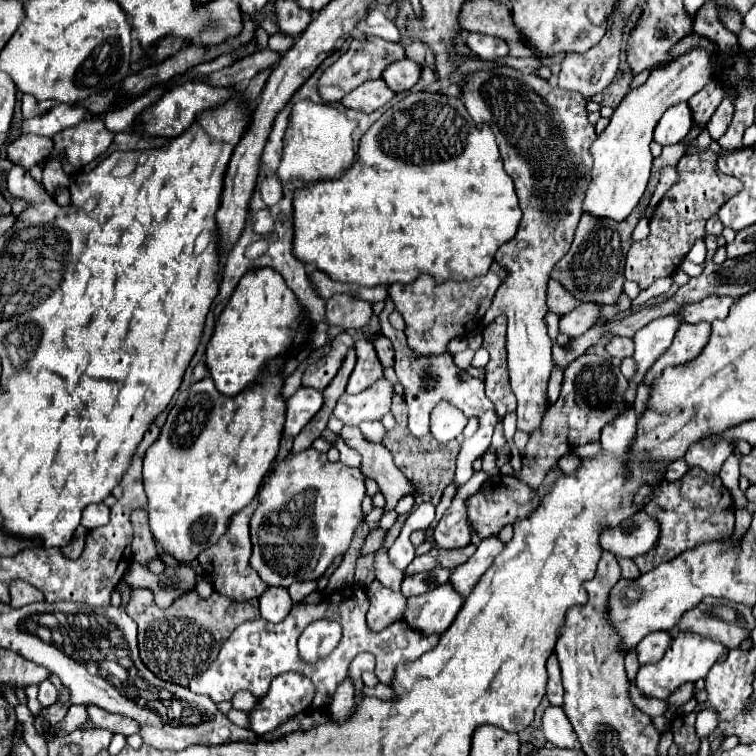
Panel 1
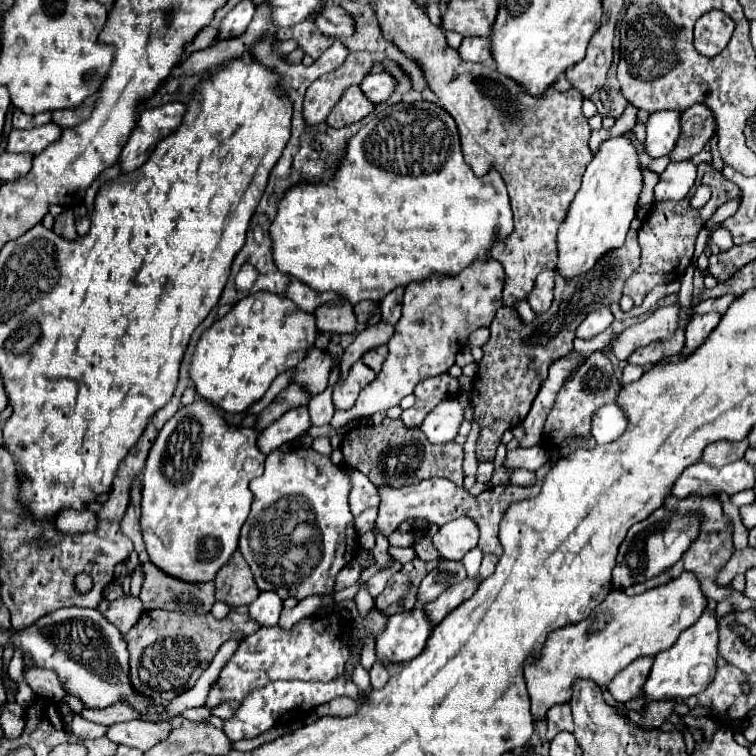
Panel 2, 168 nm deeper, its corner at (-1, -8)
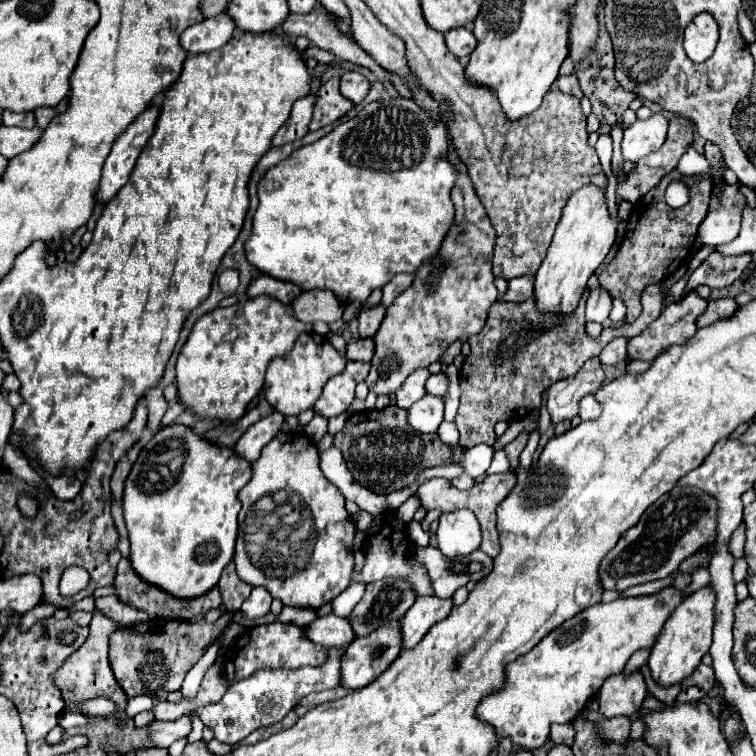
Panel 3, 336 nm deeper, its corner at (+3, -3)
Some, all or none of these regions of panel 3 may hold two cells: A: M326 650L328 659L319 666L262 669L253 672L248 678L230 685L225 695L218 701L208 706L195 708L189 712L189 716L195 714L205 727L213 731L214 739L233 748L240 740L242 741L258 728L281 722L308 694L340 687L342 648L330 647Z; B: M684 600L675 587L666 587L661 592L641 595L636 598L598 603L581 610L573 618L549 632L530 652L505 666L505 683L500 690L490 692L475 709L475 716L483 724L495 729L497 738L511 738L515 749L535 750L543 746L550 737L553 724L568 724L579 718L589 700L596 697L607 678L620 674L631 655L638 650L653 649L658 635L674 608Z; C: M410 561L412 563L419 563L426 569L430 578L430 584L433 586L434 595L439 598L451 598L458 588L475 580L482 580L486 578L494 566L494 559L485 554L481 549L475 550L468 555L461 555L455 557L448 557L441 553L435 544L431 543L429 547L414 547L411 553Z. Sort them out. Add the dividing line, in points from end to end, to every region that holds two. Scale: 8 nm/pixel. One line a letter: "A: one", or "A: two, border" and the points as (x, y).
A: one
B: one
C: one

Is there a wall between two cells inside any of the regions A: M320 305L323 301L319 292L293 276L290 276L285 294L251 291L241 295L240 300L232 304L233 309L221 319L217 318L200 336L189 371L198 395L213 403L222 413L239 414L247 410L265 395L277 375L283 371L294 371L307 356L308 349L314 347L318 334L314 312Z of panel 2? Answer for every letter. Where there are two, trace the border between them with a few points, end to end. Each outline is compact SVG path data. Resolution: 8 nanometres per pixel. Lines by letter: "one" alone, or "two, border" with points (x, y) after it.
A: two, border (283, 294), (299, 308), (313, 314)

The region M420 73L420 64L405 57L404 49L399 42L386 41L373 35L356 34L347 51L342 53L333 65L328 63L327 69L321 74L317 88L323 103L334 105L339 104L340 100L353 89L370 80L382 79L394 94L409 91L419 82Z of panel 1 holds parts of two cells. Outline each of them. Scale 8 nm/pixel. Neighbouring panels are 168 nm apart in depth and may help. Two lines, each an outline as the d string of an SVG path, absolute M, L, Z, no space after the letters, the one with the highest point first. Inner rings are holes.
M356 34L347 51L342 53L333 65L328 63L327 69L322 72L317 84L321 100L329 105L339 104L346 94L351 93L353 89L357 89L359 85L363 85L365 81L381 79L382 72L393 61L401 61L405 58L404 49L399 42L386 41L373 35Z
M405 58L401 61L393 61L382 72L382 80L394 94L409 91L419 82L421 66L413 59Z

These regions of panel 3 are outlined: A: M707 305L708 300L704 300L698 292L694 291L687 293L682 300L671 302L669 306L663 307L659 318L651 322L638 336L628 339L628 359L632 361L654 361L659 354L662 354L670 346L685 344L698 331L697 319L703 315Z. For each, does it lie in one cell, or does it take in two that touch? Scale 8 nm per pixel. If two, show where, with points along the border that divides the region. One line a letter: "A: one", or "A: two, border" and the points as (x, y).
A: one

